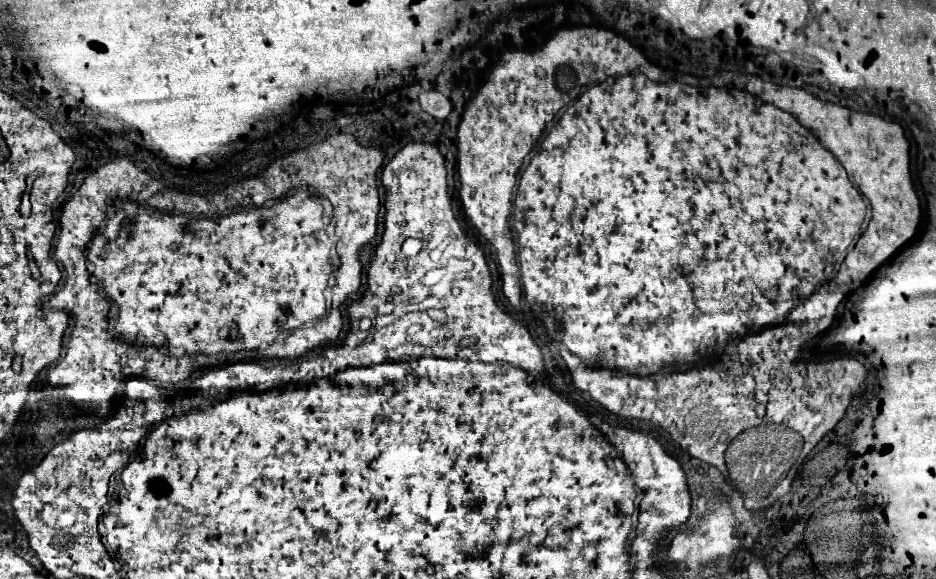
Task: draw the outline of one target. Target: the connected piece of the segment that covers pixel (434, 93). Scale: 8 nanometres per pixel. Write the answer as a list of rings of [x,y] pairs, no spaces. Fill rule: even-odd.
[[[424,90],[424,92],[420,92],[418,100],[420,100],[422,110],[438,120],[444,120],[452,110],[452,102],[438,90]]]

